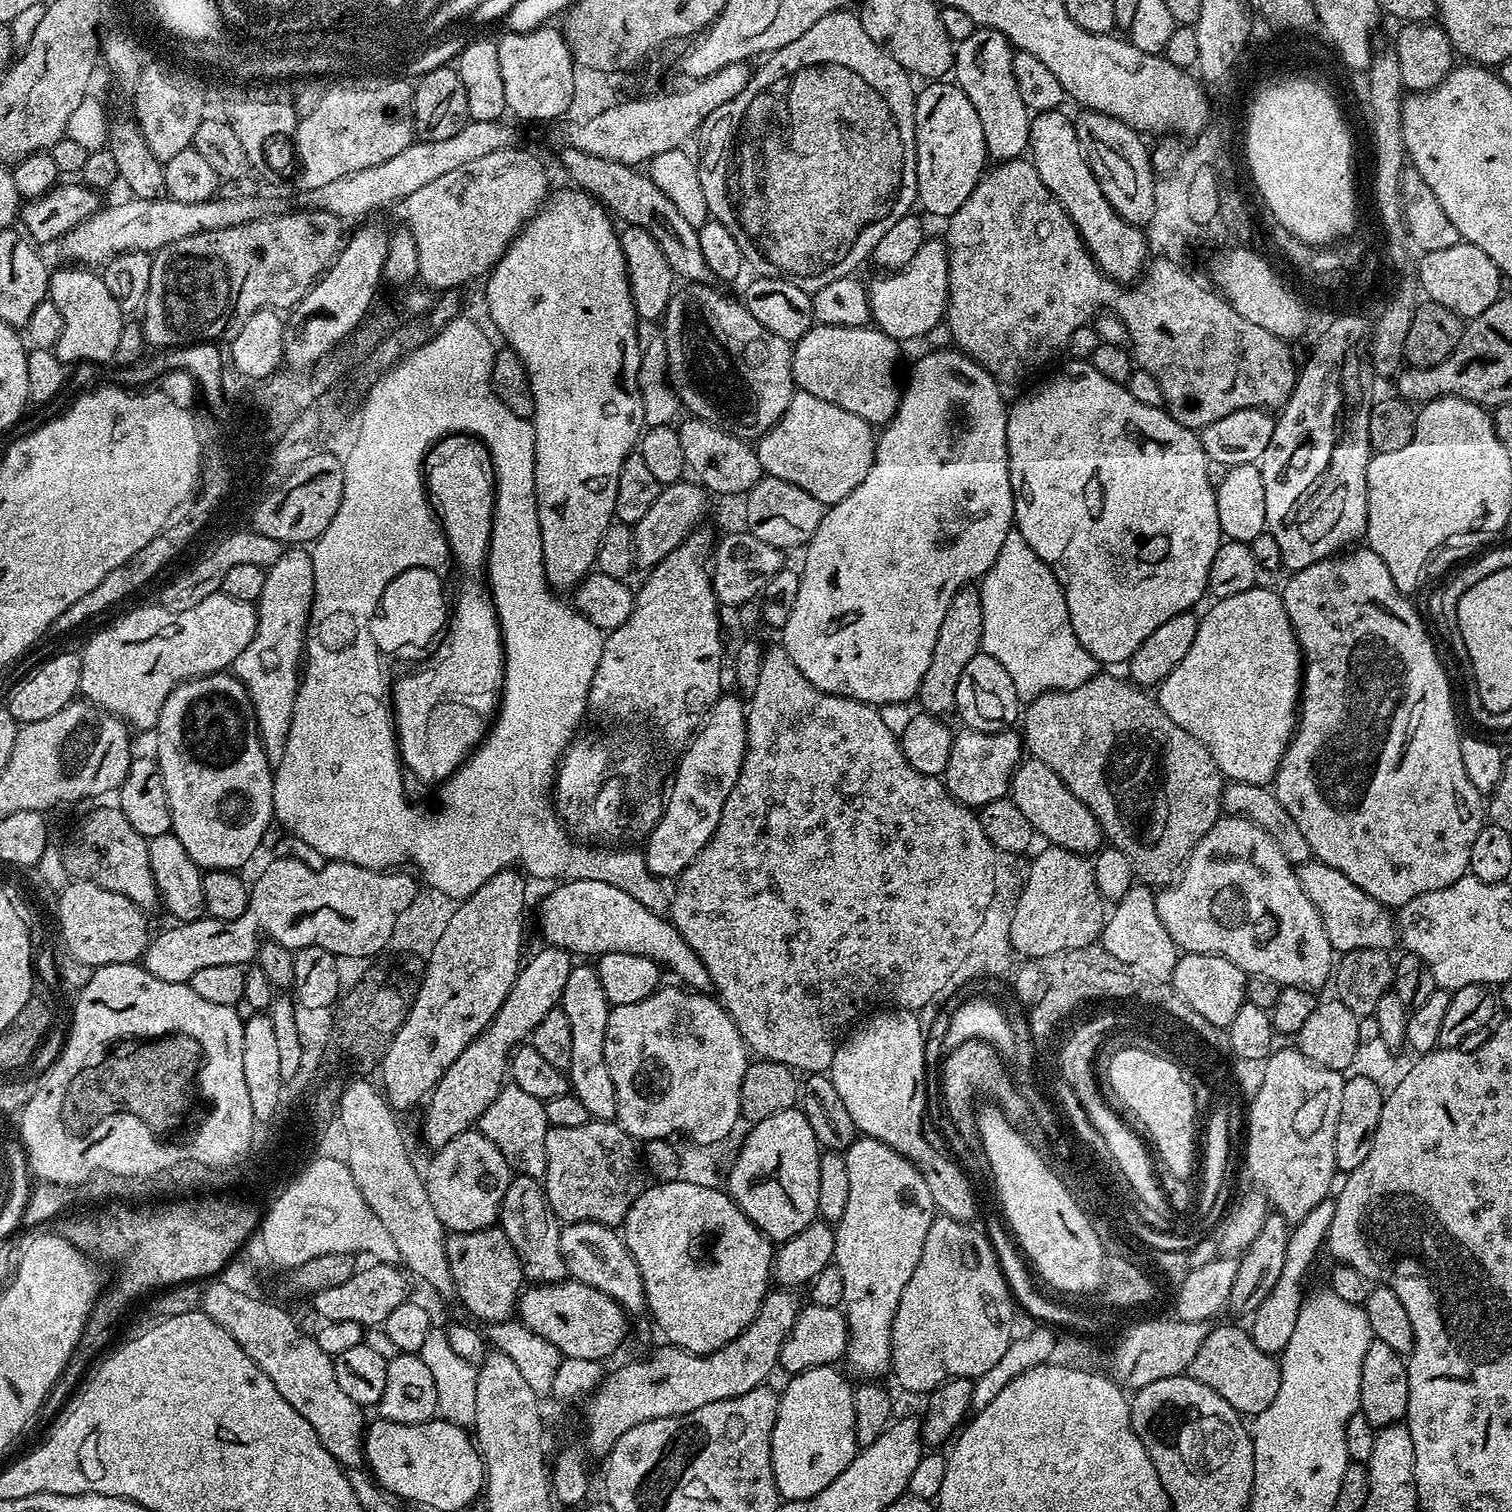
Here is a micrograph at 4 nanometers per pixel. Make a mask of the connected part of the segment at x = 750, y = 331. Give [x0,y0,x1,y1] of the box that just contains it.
[662,283,793,442]

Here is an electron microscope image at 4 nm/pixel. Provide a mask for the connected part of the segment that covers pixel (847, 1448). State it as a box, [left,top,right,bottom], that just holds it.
[772,1364,857,1500]

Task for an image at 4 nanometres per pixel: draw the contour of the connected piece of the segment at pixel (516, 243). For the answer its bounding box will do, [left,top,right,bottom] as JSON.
[484,190,646,589]

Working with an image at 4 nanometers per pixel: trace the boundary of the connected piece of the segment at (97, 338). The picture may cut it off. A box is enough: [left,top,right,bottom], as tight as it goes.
[48,266,126,366]

